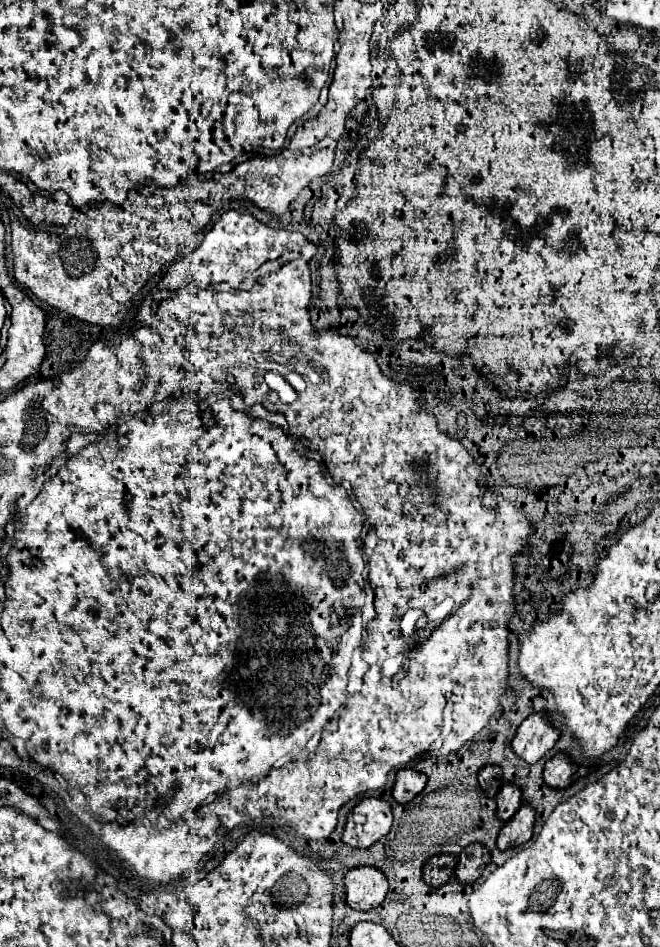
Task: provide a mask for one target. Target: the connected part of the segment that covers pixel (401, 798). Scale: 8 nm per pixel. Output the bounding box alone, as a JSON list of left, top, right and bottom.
[392,768,426,804]

